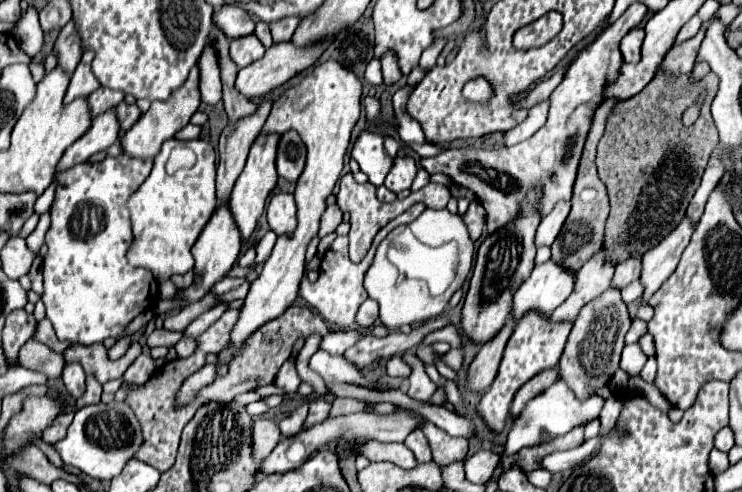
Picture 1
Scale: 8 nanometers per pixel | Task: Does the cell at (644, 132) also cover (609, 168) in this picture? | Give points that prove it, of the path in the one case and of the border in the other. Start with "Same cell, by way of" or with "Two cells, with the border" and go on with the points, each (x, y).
Same cell, by way of (632, 154)

